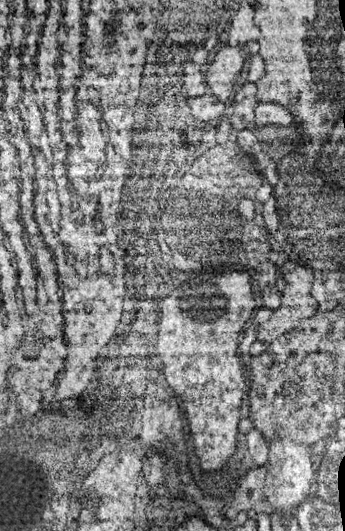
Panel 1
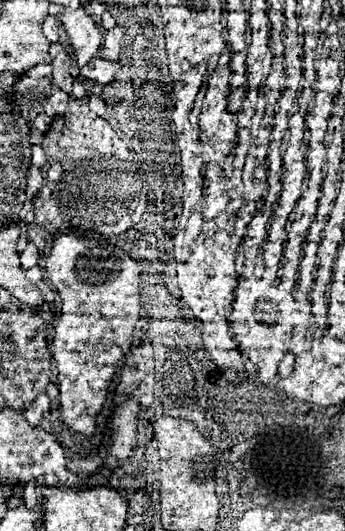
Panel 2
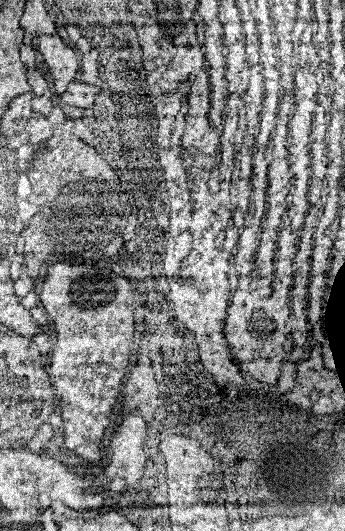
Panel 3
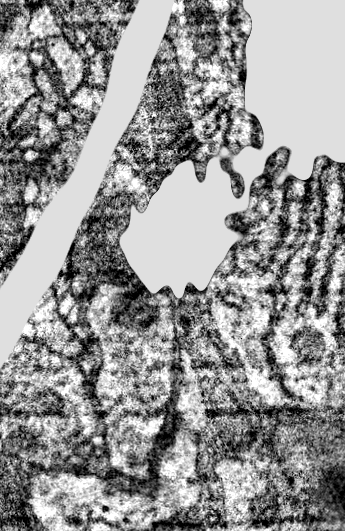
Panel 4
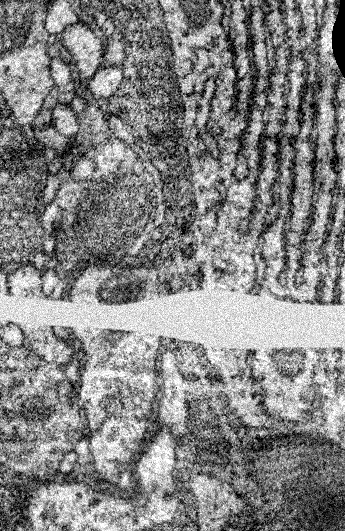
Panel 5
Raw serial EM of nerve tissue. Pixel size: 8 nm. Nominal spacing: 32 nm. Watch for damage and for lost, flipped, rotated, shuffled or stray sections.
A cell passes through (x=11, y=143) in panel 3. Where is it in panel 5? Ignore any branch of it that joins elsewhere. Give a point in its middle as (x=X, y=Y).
(x=43, y=126)

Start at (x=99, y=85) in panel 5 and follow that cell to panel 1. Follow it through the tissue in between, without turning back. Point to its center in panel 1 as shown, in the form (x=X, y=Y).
(x=205, y=108)

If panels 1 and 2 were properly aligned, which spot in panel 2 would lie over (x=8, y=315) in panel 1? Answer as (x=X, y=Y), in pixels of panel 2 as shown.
(x=290, y=285)

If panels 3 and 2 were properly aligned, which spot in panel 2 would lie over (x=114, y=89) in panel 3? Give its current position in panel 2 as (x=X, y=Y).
(x=136, y=66)

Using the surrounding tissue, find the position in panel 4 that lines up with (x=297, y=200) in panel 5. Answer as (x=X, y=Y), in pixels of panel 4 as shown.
(x=325, y=224)

